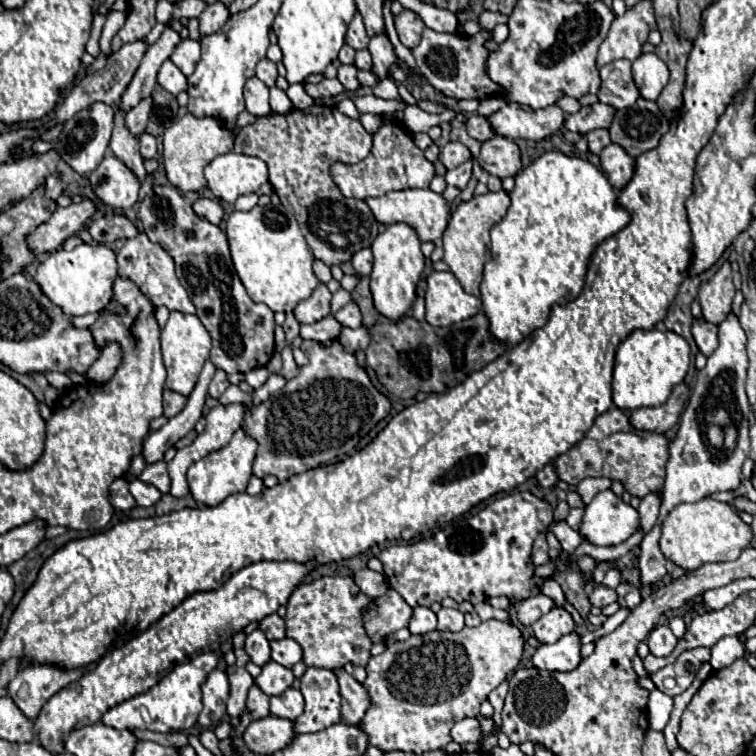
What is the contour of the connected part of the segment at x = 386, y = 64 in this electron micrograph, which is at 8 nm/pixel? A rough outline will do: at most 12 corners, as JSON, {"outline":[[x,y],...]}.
{"outline":[[386,35],[370,39],[372,73],[378,81],[390,75],[398,57]]}

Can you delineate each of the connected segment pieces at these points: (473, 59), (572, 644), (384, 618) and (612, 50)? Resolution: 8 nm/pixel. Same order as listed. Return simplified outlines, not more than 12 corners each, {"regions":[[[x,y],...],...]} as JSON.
{"regions":[[[492,31],[436,33],[412,55],[446,97],[504,95],[486,71]],[[578,633],[540,645],[534,667],[572,671],[582,657]],[[388,589],[366,611],[364,623],[376,643],[408,627],[412,607]],[[652,3],[612,21],[596,65],[634,61],[656,29]]]}

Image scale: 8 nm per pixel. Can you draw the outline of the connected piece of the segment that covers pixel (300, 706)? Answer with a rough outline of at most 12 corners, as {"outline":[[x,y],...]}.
{"outline":[[294,687],[270,697],[270,713],[294,721],[304,697]]}

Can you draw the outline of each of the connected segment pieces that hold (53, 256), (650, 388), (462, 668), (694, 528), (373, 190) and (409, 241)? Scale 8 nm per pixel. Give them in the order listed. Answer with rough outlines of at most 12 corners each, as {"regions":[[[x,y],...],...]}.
{"regions":[[[106,245],[52,251],[36,269],[70,317],[112,299],[116,253]],[[636,329],[616,349],[618,409],[658,407],[690,365],[674,331]],[[490,619],[390,645],[366,665],[360,727],[424,753],[518,667]],[[722,501],[676,505],[662,553],[682,569],[736,559],[752,527]],[[382,121],[354,165],[332,163],[344,197],[426,189],[434,165],[404,123]],[[390,225],[372,243],[370,291],[390,321],[410,311],[424,269],[416,231]]]}

